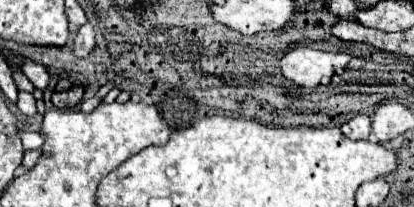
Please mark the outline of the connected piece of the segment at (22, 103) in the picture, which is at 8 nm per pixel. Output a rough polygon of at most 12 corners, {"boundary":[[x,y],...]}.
{"boundary":[[18,93],[18,109],[24,115],[36,113],[32,93]]}

